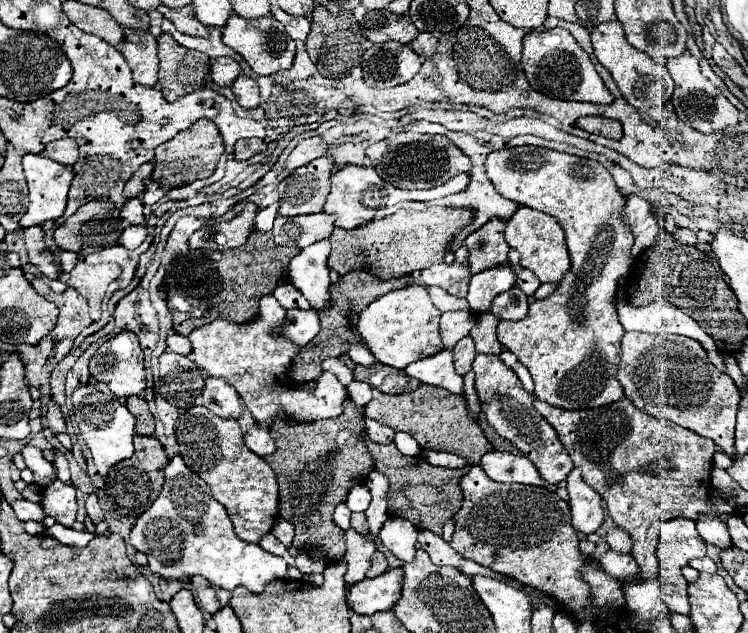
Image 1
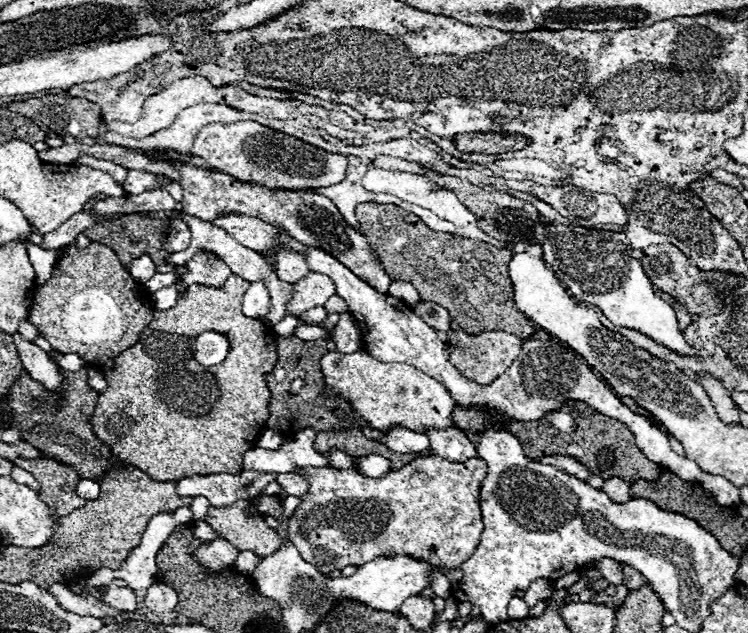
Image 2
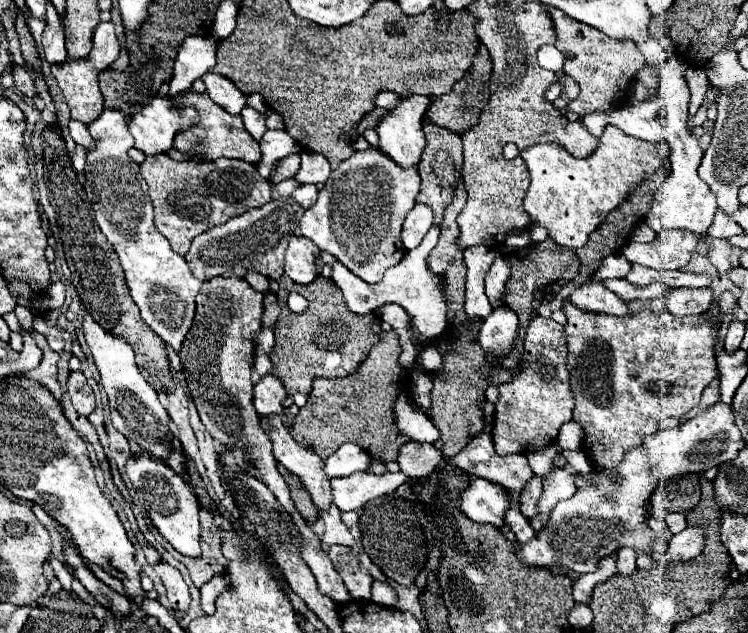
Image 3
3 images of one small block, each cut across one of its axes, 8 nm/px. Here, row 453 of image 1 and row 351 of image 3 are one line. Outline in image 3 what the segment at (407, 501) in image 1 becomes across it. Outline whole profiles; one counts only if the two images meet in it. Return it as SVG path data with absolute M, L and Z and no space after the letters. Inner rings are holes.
M392 330L382 332L378 344L372 346L368 358L360 362L360 368L354 372L354 376L316 378L314 388L308 394L308 402L298 410L294 424L290 426L292 438L316 452L322 460L334 454L346 442L358 444L380 462L396 460L398 448L408 442L406 436L398 434L392 420L394 398L404 390L406 384L406 374L398 364L398 356L398 336Z

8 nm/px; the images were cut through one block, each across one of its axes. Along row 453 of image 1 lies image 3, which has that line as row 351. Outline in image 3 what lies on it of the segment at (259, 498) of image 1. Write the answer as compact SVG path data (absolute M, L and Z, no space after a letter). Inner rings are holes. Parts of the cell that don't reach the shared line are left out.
M216 276L212 280L206 280L200 288L200 294L196 296L196 316L190 332L186 334L182 348L180 348L180 360L182 360L182 372L188 382L190 396L198 408L200 420L210 432L210 436L226 446L226 448L240 448L246 452L246 456L252 462L254 472L258 478L266 484L266 488L276 496L276 500L284 506L284 510L292 516L294 524L300 530L302 538L302 558L310 566L310 570L316 576L318 588L324 596L332 598L336 604L346 604L352 600L348 590L344 588L344 582L340 580L338 572L334 570L328 554L322 550L320 540L316 534L308 528L304 518L296 512L296 506L292 504L288 486L278 472L278 462L272 454L272 442L264 434L260 426L260 416L254 410L252 404L252 360L254 360L254 344L252 336L262 328L262 300L264 296L256 292L244 278L224 278Z

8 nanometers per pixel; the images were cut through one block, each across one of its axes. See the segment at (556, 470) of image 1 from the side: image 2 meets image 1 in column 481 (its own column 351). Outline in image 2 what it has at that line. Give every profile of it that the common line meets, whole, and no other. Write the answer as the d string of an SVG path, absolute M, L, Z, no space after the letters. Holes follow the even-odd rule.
M330 350L320 362L326 388L330 388L340 398L350 400L350 404L362 414L362 418L376 430L384 432L392 424L404 426L414 432L454 426L454 400L450 392L438 380L422 374L408 364L382 364L366 352L340 354L336 350Z

